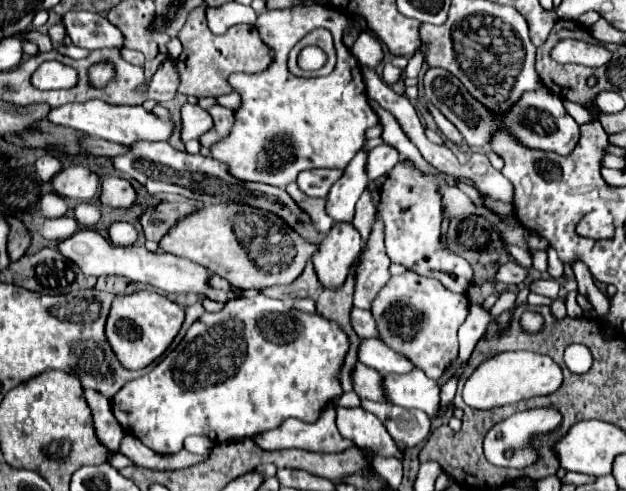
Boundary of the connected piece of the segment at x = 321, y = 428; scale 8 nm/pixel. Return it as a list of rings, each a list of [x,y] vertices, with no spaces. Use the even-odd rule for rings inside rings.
[[[326,407],[315,423],[302,423],[296,419],[284,421],[272,431],[252,437],[262,449],[308,449],[320,453],[338,453],[352,447],[349,439],[342,438],[336,426],[336,411]]]

